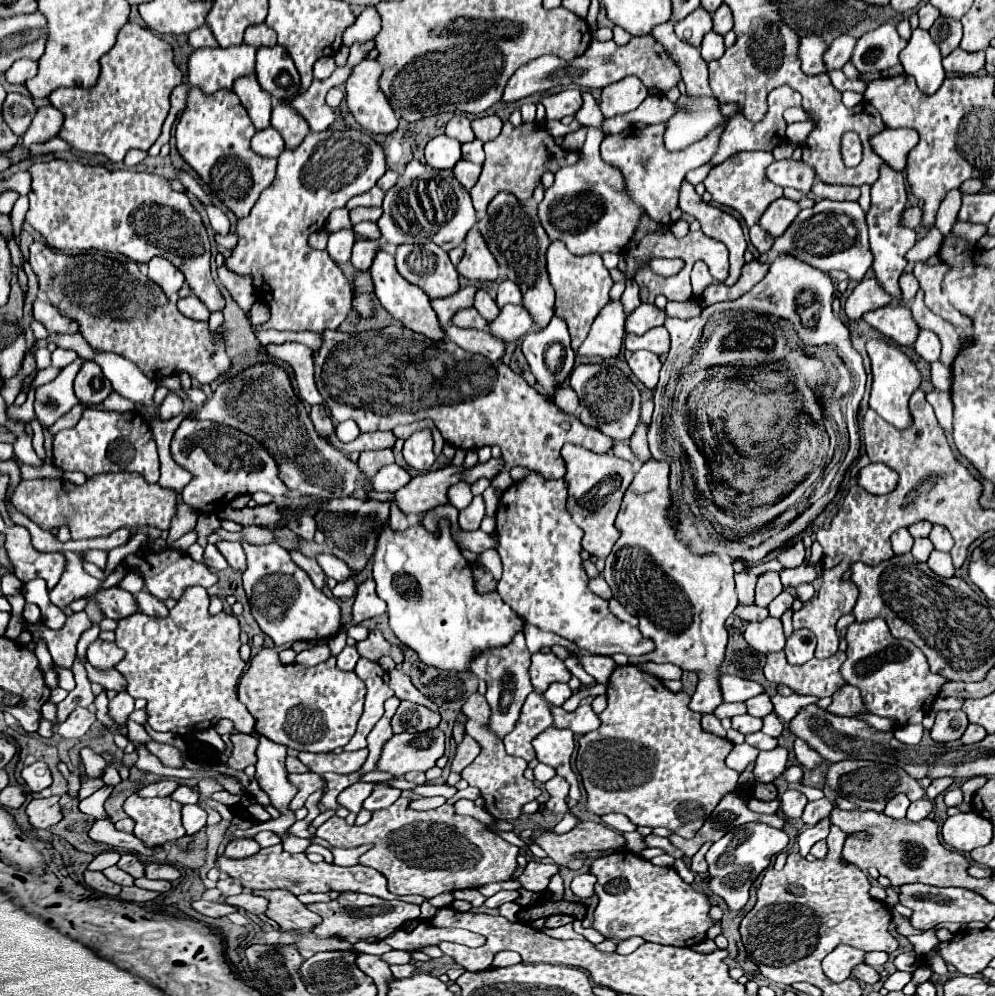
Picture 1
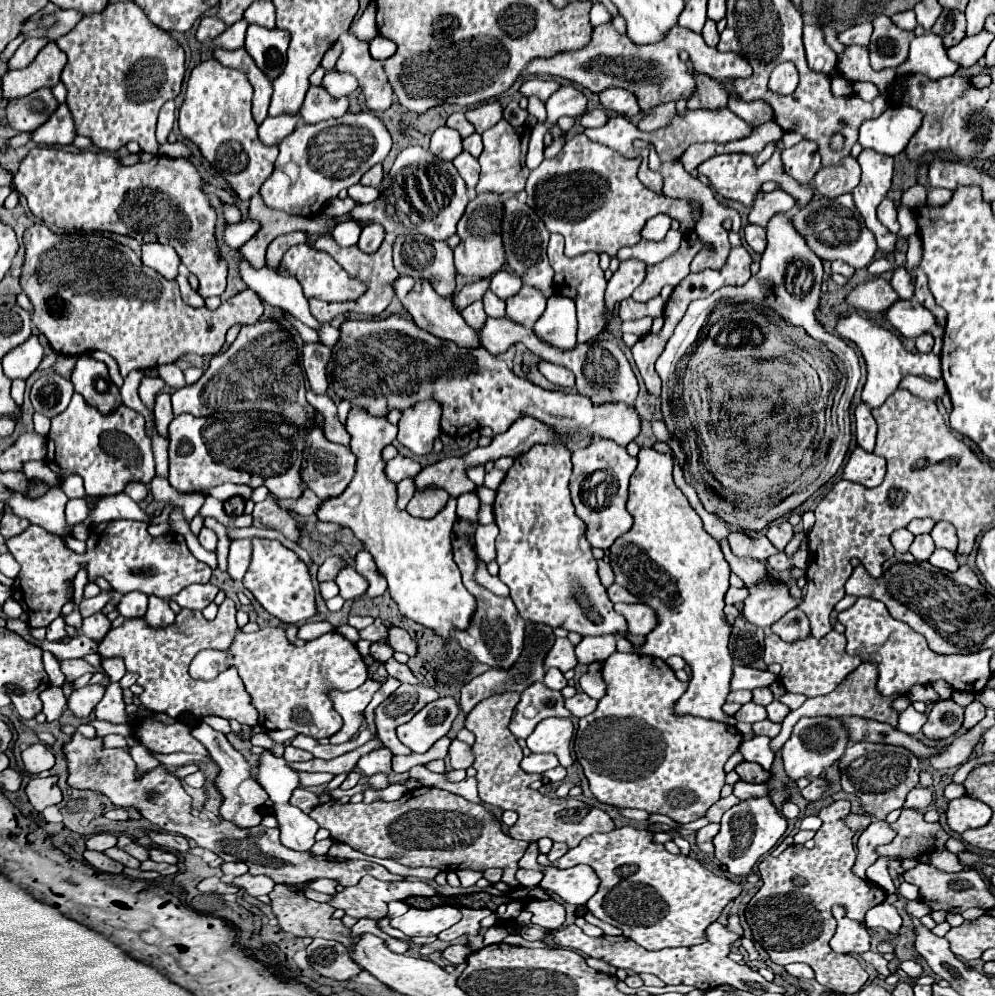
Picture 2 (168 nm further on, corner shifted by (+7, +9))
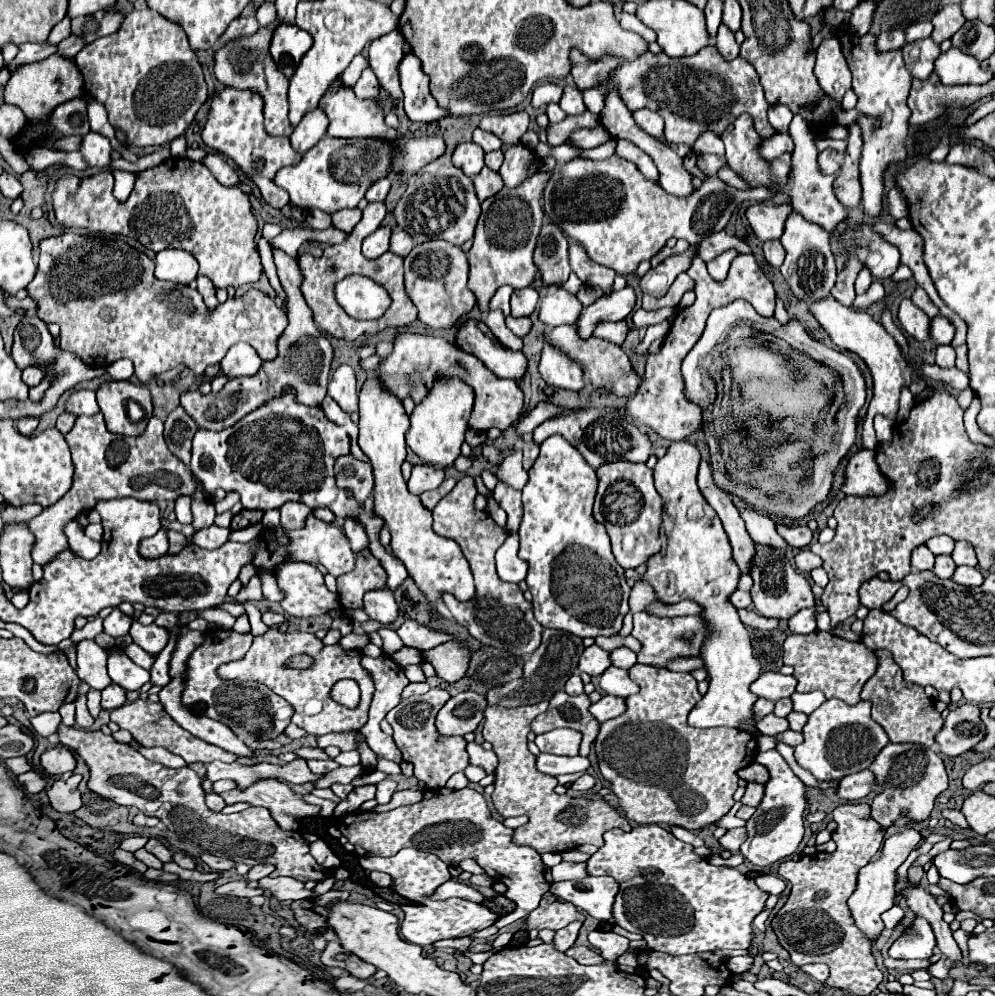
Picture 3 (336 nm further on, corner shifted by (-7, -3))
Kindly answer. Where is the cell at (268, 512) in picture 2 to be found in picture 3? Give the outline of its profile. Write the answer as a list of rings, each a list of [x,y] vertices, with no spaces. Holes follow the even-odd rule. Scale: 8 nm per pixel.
[[[286,502],[280,508],[280,516],[282,516],[282,528],[284,530],[294,530],[294,528],[302,528],[306,516],[310,514],[310,508],[306,504],[300,502]]]

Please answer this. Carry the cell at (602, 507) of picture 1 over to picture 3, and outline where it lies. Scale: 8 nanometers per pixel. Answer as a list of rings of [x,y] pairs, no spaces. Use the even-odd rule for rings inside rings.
[[[612,462],[602,464],[598,470],[598,494],[594,504],[594,516],[608,530],[612,540],[612,552],[622,568],[638,568],[650,556],[660,552],[662,536],[662,508],[664,500],[654,488],[652,470],[646,464]]]

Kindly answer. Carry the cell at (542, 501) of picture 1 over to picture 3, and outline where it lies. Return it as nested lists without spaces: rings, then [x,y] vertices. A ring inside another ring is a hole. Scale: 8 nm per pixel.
[[[552,436],[542,442],[540,454],[528,472],[528,482],[522,490],[524,518],[520,524],[520,558],[530,564],[526,584],[534,596],[534,616],[544,628],[572,632],[580,638],[614,636],[622,628],[624,614],[628,614],[630,586],[624,568],[616,562],[608,532],[592,516],[598,478],[596,470],[584,456],[562,436]]]

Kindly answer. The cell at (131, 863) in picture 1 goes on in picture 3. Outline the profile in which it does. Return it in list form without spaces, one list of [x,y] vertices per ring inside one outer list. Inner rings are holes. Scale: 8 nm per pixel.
[[[152,838],[152,840],[148,840],[146,850],[150,850],[152,854],[156,854],[162,862],[170,862],[170,860],[172,860],[172,850],[170,850],[160,838]]]

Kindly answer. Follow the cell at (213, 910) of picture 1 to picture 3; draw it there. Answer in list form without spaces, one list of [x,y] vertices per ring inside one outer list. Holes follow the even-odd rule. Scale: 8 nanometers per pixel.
[[[234,880],[234,882],[226,882],[216,888],[216,894],[220,894],[220,896],[238,896],[238,898],[252,898],[262,892],[264,890],[250,886],[248,880]]]

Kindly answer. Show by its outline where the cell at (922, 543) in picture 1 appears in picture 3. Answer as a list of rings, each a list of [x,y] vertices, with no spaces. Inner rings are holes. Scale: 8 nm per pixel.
[[[936,556],[936,566],[934,566],[934,574],[938,576],[938,578],[952,578],[952,574],[954,574],[954,570],[956,570],[956,564],[954,564],[954,560],[950,558],[950,556]]]

